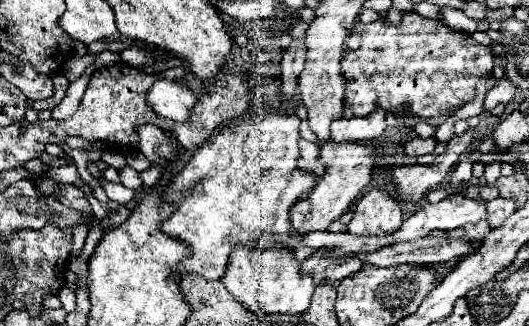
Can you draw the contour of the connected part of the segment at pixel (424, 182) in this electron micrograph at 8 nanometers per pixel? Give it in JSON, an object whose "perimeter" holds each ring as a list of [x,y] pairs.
{"perimeter":[[[471,126],[463,134],[455,134],[445,144],[445,152],[435,156],[433,164],[427,164],[427,166],[423,166],[423,164],[397,166],[391,172],[391,178],[397,184],[399,198],[409,200],[409,202],[419,202],[429,190],[433,190],[431,186],[445,182],[447,176],[451,174],[453,166],[459,162],[461,154],[469,148],[473,136],[475,136],[475,128],[471,128]]]}

